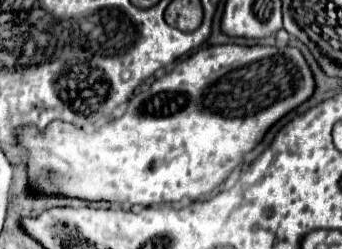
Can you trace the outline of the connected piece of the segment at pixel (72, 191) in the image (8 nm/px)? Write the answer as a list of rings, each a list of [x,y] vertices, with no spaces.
[[[203,47],[181,59],[173,71],[153,81],[145,91],[133,95],[121,117],[103,123],[93,133],[65,121],[53,121],[45,129],[23,125],[17,133],[17,145],[27,151],[29,189],[39,195],[131,205],[177,203],[183,197],[195,201],[201,195],[219,189],[227,175],[241,165],[243,155],[263,139],[275,121],[311,97],[313,87],[311,69],[295,47]]]

